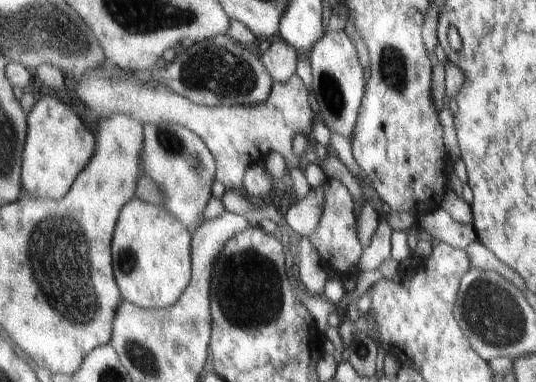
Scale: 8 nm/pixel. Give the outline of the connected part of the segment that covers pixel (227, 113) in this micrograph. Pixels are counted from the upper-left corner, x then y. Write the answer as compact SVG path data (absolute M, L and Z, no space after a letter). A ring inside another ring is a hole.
M107 62L94 69L89 69L85 74L74 76L75 92L85 107L104 118L114 114L124 114L142 122L143 125L172 122L193 130L206 142L206 145L214 154L214 159L217 161L217 179L226 189L242 189L242 187L245 187L245 173L248 166L264 161L270 153L278 152L283 157L289 171L296 166L303 167L305 164L303 157L294 155L292 141L294 141L296 133L302 135L312 133L316 117L314 117L312 107L310 107L310 93L306 89L304 81L296 75L286 83L280 83L273 79L273 90L265 102L250 105L201 106L194 103L190 98L180 95L158 78L142 81L132 70L122 70L119 74L111 75L110 69L116 72L117 66L114 63Z

